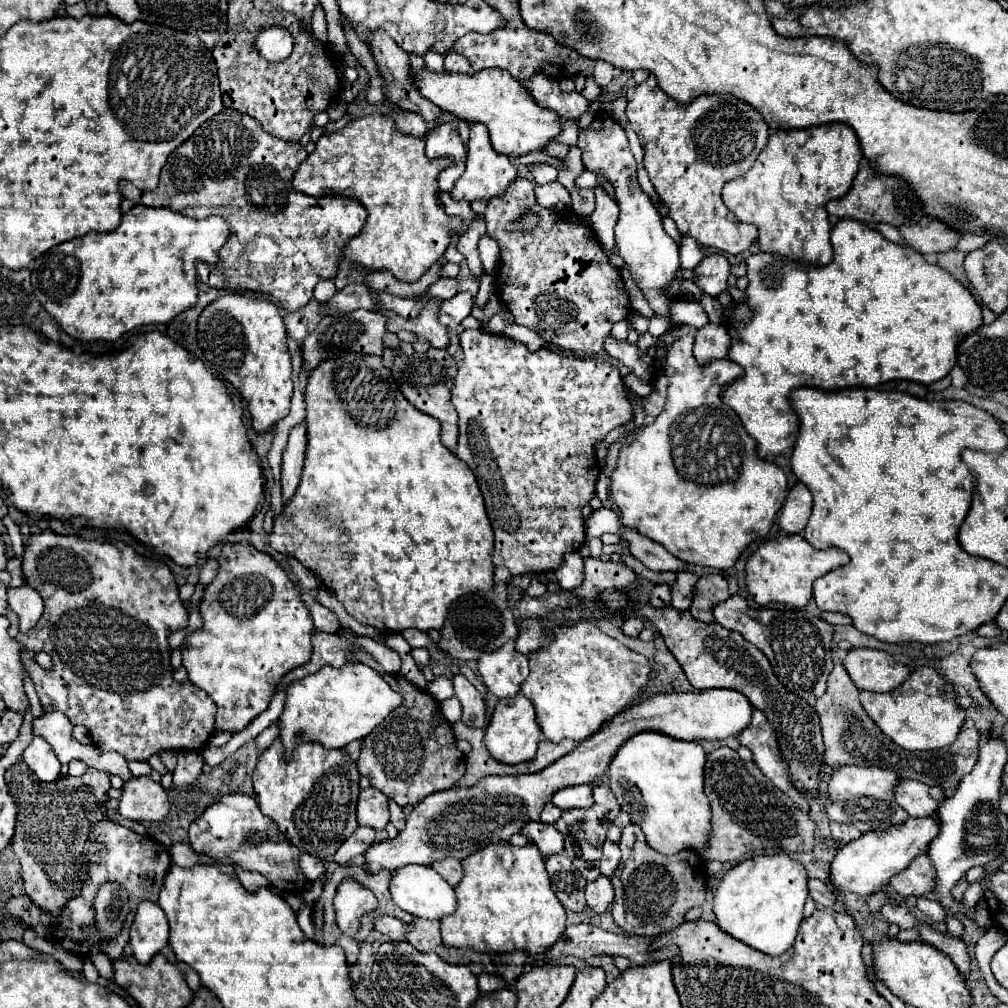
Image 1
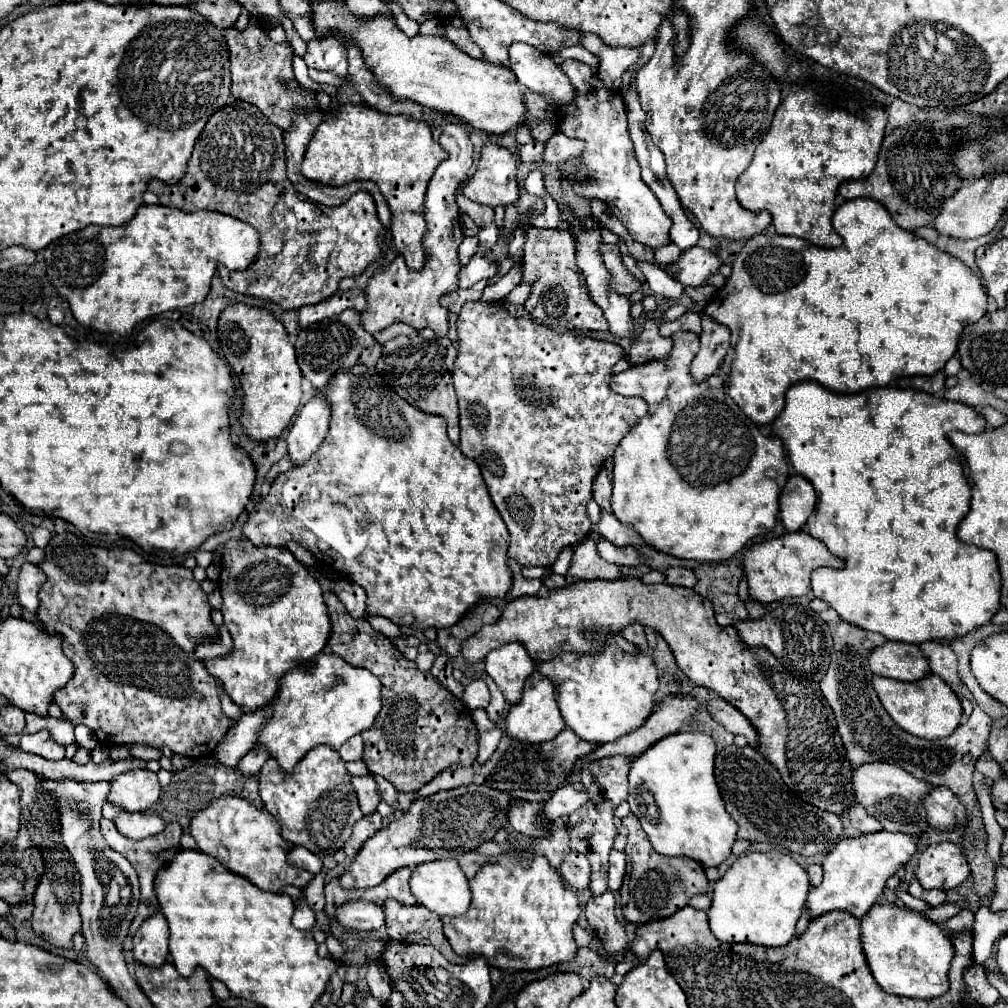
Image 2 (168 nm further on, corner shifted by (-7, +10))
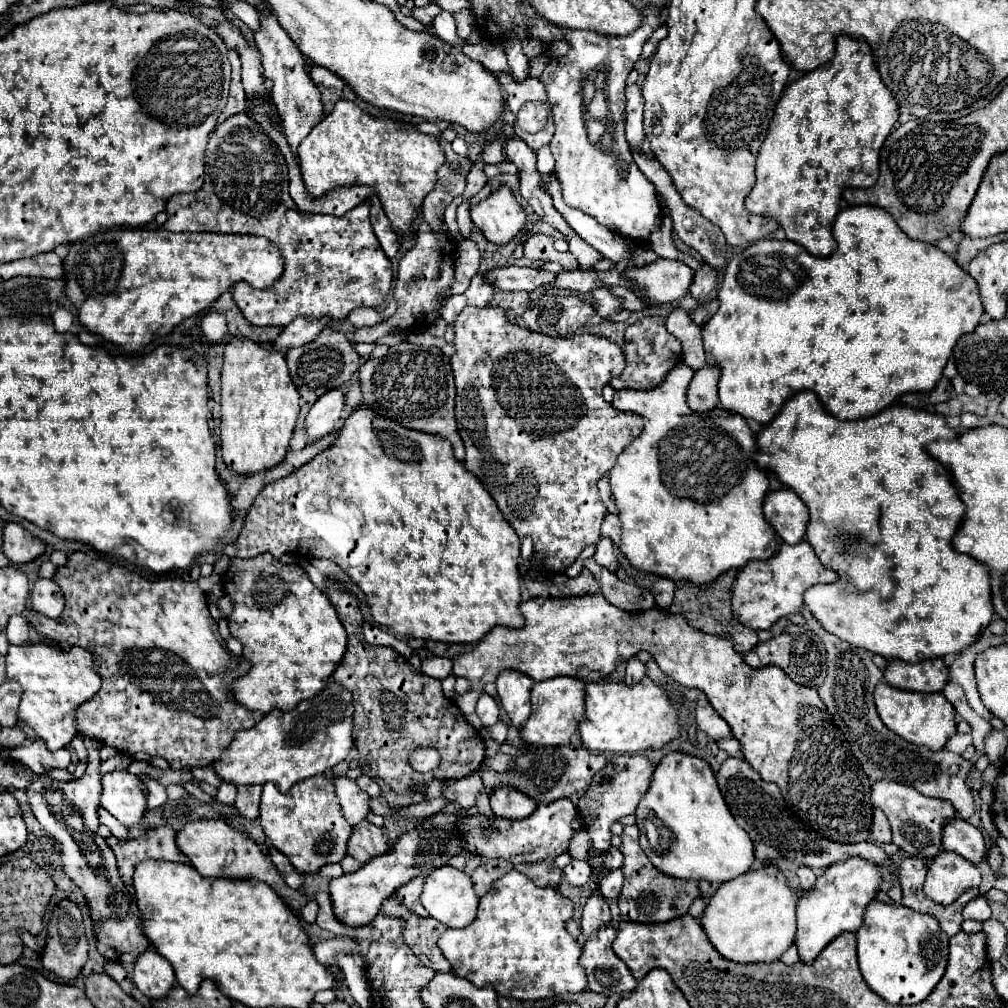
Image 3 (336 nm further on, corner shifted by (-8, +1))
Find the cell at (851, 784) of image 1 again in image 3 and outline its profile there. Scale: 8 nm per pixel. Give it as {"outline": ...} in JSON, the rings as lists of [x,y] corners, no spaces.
{"outline":[[[885,779],[873,783],[871,801],[873,801],[875,809],[881,809],[887,815],[891,833],[893,833],[893,843],[901,851],[905,851],[909,855],[923,857],[923,859],[933,859],[939,853],[941,829],[943,829],[945,821],[955,817],[955,809],[953,809],[953,805],[949,805],[949,801],[925,797],[909,785],[901,785],[901,783],[885,781]]]}

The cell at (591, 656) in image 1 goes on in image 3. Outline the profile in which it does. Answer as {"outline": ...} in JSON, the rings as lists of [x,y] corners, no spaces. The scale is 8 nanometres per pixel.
{"outline":[[[649,677],[639,685],[625,685],[625,681],[589,681],[585,683],[585,719],[577,725],[585,749],[591,753],[635,753],[643,749],[659,749],[671,739],[679,737],[677,711],[669,705],[667,695]]]}

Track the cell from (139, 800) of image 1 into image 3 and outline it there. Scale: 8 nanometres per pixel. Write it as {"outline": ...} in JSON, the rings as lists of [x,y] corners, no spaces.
{"outline":[[[113,771],[103,775],[101,783],[101,807],[107,809],[123,825],[137,825],[147,809],[147,795],[141,789],[141,779],[127,771]]]}

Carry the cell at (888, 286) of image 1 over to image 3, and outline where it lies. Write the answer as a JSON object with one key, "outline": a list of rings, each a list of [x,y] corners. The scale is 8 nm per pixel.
{"outline":[[[857,205],[857,207],[847,207],[843,209],[833,223],[833,235],[835,241],[839,243],[837,249],[829,257],[813,257],[807,253],[805,247],[793,243],[793,241],[777,241],[777,239],[763,239],[753,245],[749,245],[745,251],[735,255],[731,263],[725,269],[723,285],[717,291],[719,299],[719,311],[703,325],[703,345],[707,353],[707,363],[713,363],[721,369],[721,379],[719,379],[719,401],[721,407],[739,413],[747,419],[755,419],[761,425],[767,425],[773,421],[773,417],[779,413],[781,405],[799,389],[809,389],[815,391],[825,405],[825,409],[839,417],[839,419],[861,419],[861,417],[871,417],[877,411],[883,411],[889,407],[889,403],[903,395],[903,393],[931,391],[937,381],[943,375],[943,369],[953,353],[953,347],[957,339],[963,333],[973,331],[979,325],[983,311],[981,295],[979,295],[979,285],[973,281],[973,277],[963,271],[953,257],[947,253],[939,251],[931,243],[921,243],[909,239],[893,221],[891,213],[885,213],[881,207],[869,207],[869,205]]]}

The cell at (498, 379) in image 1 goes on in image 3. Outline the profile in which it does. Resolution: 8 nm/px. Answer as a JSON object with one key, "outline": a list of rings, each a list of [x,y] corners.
{"outline":[[[469,307],[463,309],[463,313],[457,317],[455,325],[455,355],[451,359],[451,367],[453,367],[453,377],[455,377],[455,387],[457,387],[457,401],[455,401],[455,417],[457,417],[457,427],[461,433],[461,439],[465,443],[465,469],[469,469],[471,473],[477,475],[477,479],[483,483],[483,487],[489,491],[489,495],[495,499],[499,511],[503,513],[503,517],[509,521],[509,525],[515,529],[515,533],[519,535],[519,539],[531,537],[533,541],[533,561],[535,565],[529,569],[529,575],[535,581],[543,581],[549,575],[567,569],[577,557],[579,553],[591,545],[597,543],[601,539],[599,535],[599,527],[603,523],[605,517],[605,507],[599,499],[597,493],[597,481],[615,465],[617,455],[643,431],[643,417],[637,413],[621,413],[617,409],[613,409],[611,403],[607,403],[601,395],[603,387],[623,371],[625,367],[625,355],[623,351],[609,339],[605,337],[595,337],[595,335],[575,335],[575,337],[565,337],[565,339],[553,339],[547,335],[539,335],[533,333],[525,327],[513,325],[507,321],[505,311],[501,307]]]}

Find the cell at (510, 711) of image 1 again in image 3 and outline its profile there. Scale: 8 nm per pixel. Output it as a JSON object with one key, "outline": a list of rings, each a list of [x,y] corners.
{"outline":[[[553,677],[533,685],[531,691],[531,717],[521,727],[521,739],[525,745],[549,747],[549,745],[567,745],[577,733],[577,723],[583,719],[585,705],[585,683],[575,677]]]}

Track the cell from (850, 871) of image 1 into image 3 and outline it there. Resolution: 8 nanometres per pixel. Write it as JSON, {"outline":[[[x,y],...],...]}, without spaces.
{"outline":[[[849,857],[825,869],[825,873],[817,879],[815,887],[803,893],[797,903],[795,943],[803,963],[811,963],[821,953],[821,949],[839,933],[845,931],[855,933],[863,925],[865,909],[875,899],[881,881],[883,881],[881,867],[861,857]]]}

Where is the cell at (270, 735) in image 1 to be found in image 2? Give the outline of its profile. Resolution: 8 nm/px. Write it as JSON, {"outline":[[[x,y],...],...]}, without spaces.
{"outline":[[[248,752],[238,764],[238,772],[244,776],[256,776],[266,760],[268,756],[264,756],[264,752]]]}

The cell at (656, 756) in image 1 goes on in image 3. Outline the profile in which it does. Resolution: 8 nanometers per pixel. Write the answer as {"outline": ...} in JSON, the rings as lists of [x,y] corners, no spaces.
{"outline":[[[683,751],[667,753],[655,767],[653,781],[637,805],[635,817],[641,849],[667,875],[717,883],[747,873],[753,863],[753,841],[735,823],[711,765],[701,757]]]}

